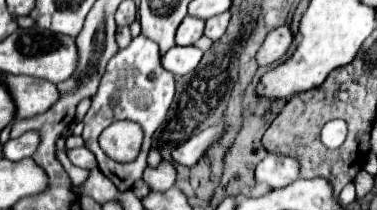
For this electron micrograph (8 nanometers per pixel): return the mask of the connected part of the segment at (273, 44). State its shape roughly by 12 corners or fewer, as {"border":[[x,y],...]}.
{"border":[[288,25],[270,31],[258,55],[260,65],[272,65],[290,49]]}

